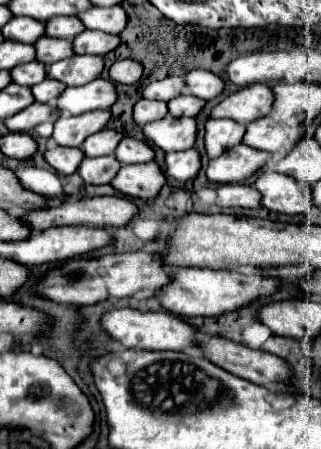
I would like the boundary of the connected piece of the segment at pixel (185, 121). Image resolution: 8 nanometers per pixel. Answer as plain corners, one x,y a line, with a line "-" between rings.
166,115
160,121
152,121
152,123
144,125
142,129
144,129
144,135
154,145
164,149
166,153
186,151
186,149
194,147
196,131
198,131
196,119
190,119
190,117
176,119
176,117
170,117
170,115

